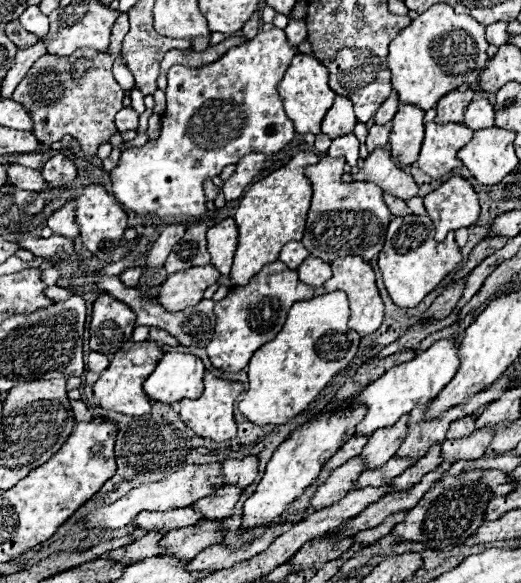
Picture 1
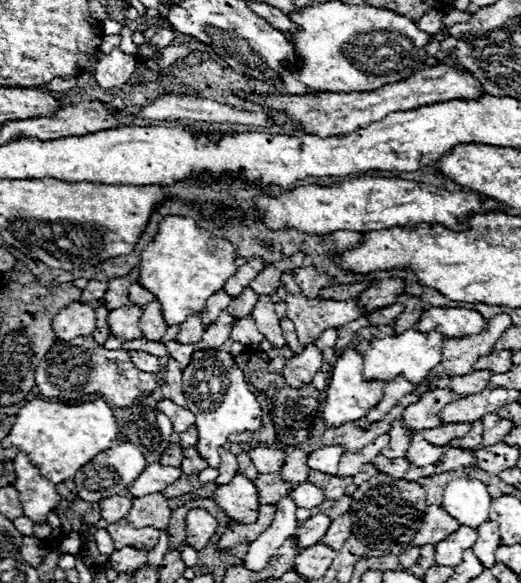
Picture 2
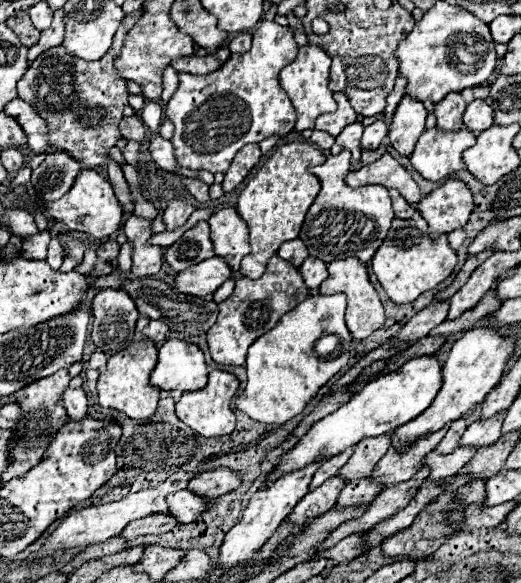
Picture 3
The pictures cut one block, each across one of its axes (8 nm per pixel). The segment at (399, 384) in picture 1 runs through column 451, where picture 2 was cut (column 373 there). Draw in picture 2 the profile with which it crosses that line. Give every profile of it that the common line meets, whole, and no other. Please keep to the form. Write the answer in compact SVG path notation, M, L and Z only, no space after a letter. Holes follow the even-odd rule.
M406 330L400 336L386 336L380 340L372 340L362 348L362 356L364 356L364 368L362 368L362 376L364 380L394 380L396 376L404 376L408 382L418 384L420 380L424 380L424 376L440 364L442 360L442 344L444 338L438 332L418 332L418 330Z

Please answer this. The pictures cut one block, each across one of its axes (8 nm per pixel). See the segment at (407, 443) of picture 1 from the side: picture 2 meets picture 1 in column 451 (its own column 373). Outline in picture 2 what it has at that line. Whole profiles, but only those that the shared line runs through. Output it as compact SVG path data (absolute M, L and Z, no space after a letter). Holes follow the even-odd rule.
M398 376L392 382L388 382L386 388L384 388L384 396L382 396L380 404L376 408L372 408L372 412L368 412L368 416L357 420L358 426L360 428L366 428L366 426L370 426L374 422L380 422L382 416L388 414L392 410L392 406L396 406L400 402L400 398L408 396L412 390L414 390L414 386L408 380L404 380L402 376Z

